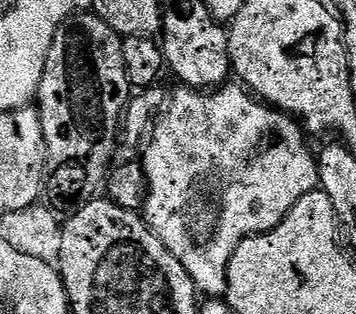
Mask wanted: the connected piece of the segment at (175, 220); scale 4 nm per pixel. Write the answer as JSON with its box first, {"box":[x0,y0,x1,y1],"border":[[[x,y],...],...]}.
{"box":[142,83,320,298],"border":[[[225,83],[212,91],[193,90],[190,87],[181,87],[181,92],[171,94],[170,101],[163,109],[162,115],[157,119],[152,137],[147,141],[148,149],[144,152],[142,163],[144,173],[148,178],[148,199],[142,205],[143,215],[152,231],[156,232],[160,241],[170,250],[180,262],[190,278],[195,282],[197,289],[205,297],[220,298],[228,290],[228,267],[243,240],[249,240],[251,236],[261,236],[264,232],[273,232],[292,212],[297,202],[311,192],[317,191],[320,184],[320,166],[317,157],[310,149],[304,148],[304,140],[300,136],[288,136],[288,123],[290,117],[288,113],[281,112],[278,108],[273,108],[257,98],[249,89],[239,83]]]}

